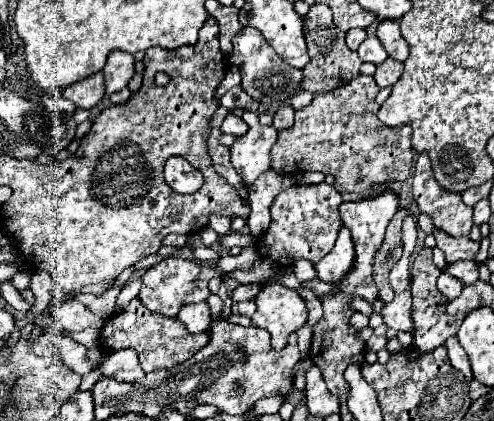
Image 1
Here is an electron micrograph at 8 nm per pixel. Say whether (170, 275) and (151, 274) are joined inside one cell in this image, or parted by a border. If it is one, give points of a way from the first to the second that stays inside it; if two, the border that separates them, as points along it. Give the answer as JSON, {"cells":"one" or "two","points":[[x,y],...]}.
{"cells":"one","points":[[159,270]]}

